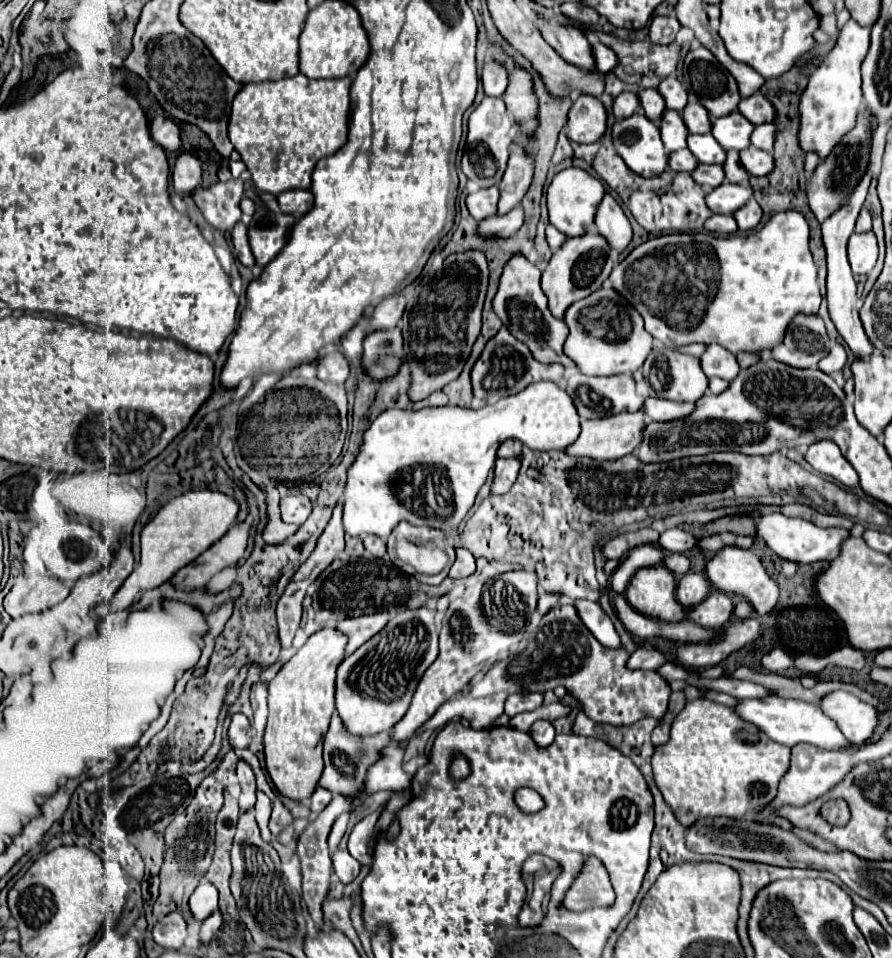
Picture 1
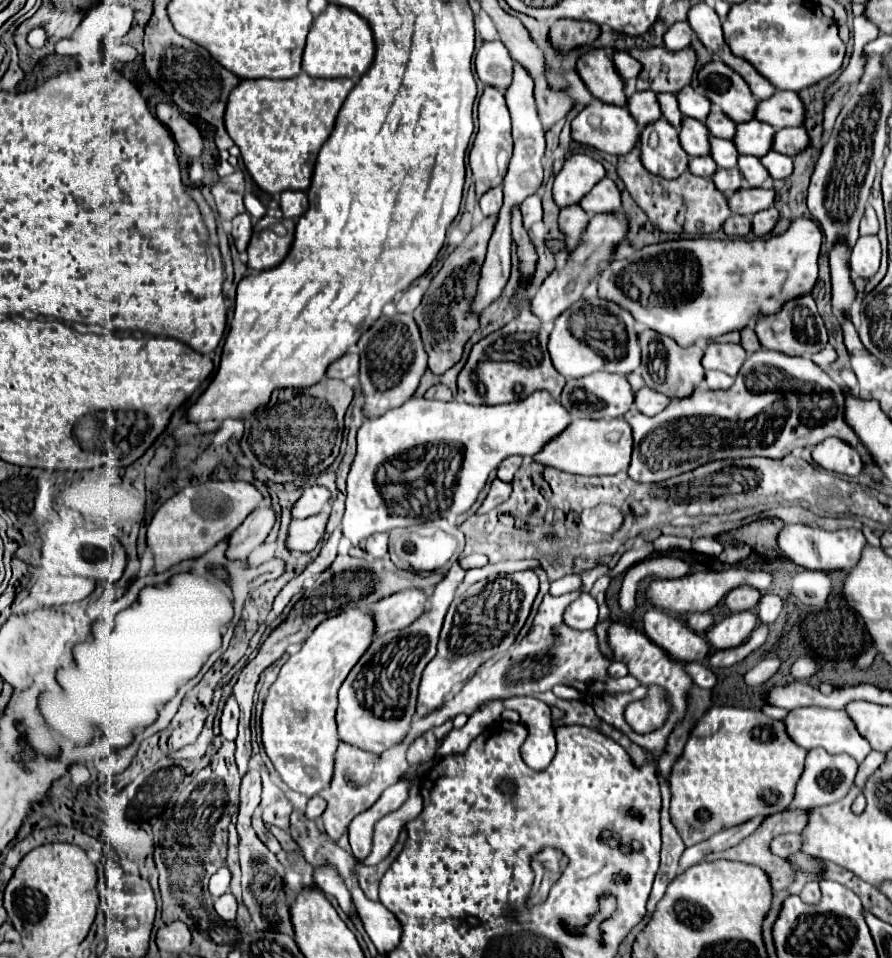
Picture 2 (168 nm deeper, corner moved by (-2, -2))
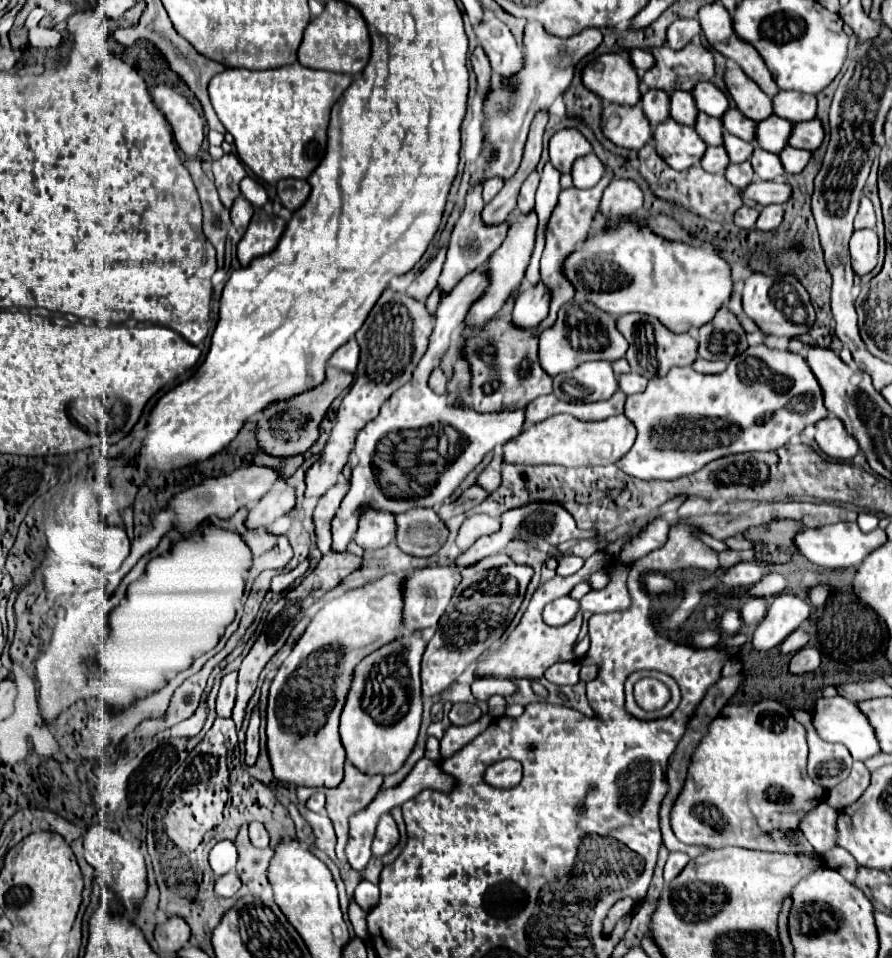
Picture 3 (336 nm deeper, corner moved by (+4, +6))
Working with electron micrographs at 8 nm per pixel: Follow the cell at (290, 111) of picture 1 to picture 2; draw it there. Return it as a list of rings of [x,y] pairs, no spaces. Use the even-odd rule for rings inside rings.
[[[301,72],[289,80],[241,80],[225,110],[225,128],[241,148],[241,158],[255,184],[269,192],[307,190],[319,148],[335,128],[337,114],[351,92],[349,78],[311,78]]]

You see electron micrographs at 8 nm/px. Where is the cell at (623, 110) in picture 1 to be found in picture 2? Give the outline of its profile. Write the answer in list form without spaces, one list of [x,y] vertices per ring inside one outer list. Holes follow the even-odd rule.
[[[635,92],[627,98],[627,110],[637,120],[637,126],[645,126],[657,118],[661,118],[661,110],[657,104],[655,92]]]

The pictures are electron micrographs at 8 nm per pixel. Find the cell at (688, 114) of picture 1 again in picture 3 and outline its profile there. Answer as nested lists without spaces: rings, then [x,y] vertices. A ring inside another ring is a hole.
[[[731,106],[723,116],[725,130],[747,140],[747,142],[751,142],[751,144],[755,142],[755,124],[757,124],[755,120],[743,116],[743,112],[739,112],[735,106]]]

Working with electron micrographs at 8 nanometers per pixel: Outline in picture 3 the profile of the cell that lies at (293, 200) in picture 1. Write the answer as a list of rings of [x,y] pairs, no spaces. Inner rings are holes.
[[[285,178],[285,180],[279,180],[277,184],[277,194],[281,198],[281,204],[291,212],[295,212],[307,200],[309,192],[311,192],[311,186],[307,180]]]

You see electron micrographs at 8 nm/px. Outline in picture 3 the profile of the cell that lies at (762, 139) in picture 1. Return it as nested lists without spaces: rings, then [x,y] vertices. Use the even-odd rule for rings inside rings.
[[[819,118],[809,120],[809,122],[797,122],[793,126],[789,144],[793,148],[803,148],[803,150],[817,150],[825,138],[823,124]]]

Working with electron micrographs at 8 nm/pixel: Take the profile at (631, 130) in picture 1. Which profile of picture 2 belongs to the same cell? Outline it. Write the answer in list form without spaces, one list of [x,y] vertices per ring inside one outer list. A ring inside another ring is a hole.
[[[655,120],[641,130],[641,164],[647,172],[661,178],[677,178],[687,172],[689,156],[683,152],[677,130],[665,120]]]

